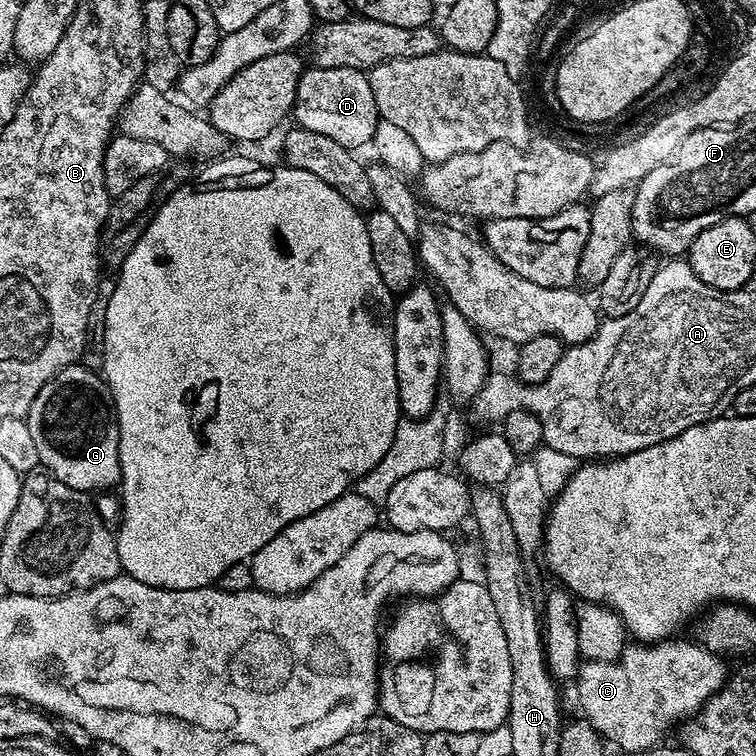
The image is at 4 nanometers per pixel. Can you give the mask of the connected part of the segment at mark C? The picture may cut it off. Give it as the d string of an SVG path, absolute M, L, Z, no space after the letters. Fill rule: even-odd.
M669 638L640 646L640 656L636 656L636 646L629 647L618 662L590 660L579 665L580 708L585 712L583 715L587 723L591 724L609 745L617 744L632 754L657 747L663 741L660 739L672 727L675 729L681 722L699 712L703 704L723 688L726 679L725 661L706 650L699 642L680 639Z

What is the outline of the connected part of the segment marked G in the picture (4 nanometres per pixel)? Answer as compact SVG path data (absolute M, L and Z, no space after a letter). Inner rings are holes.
M79 362L71 364L53 380L46 382L42 390L38 390L26 419L43 471L55 480L85 494L100 494L119 485L120 431L116 425L112 393L108 391L105 377L100 372L92 372Z

